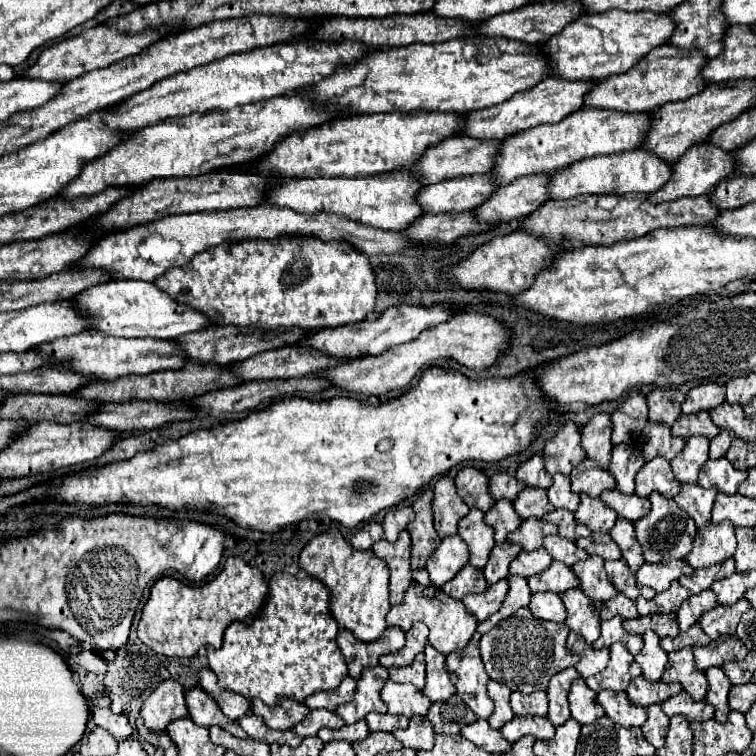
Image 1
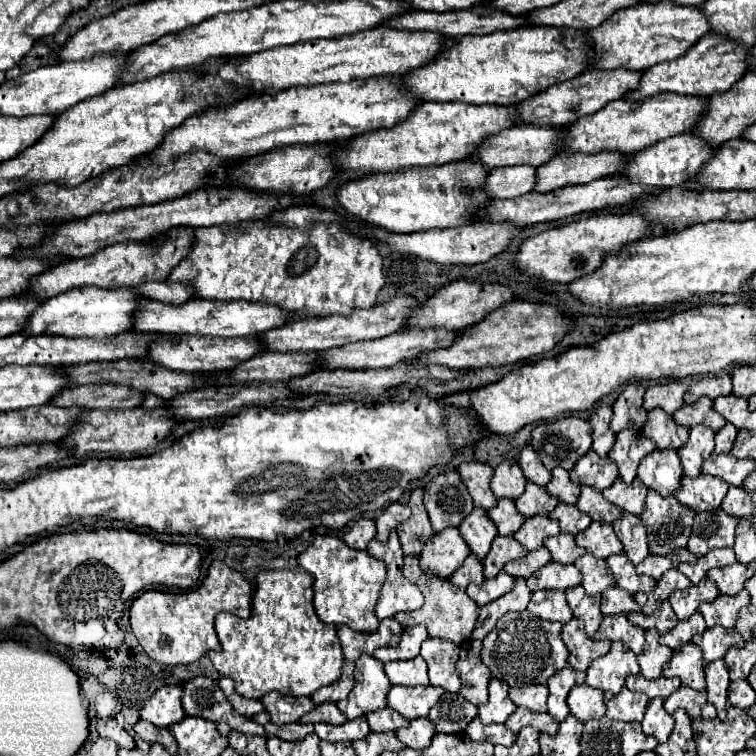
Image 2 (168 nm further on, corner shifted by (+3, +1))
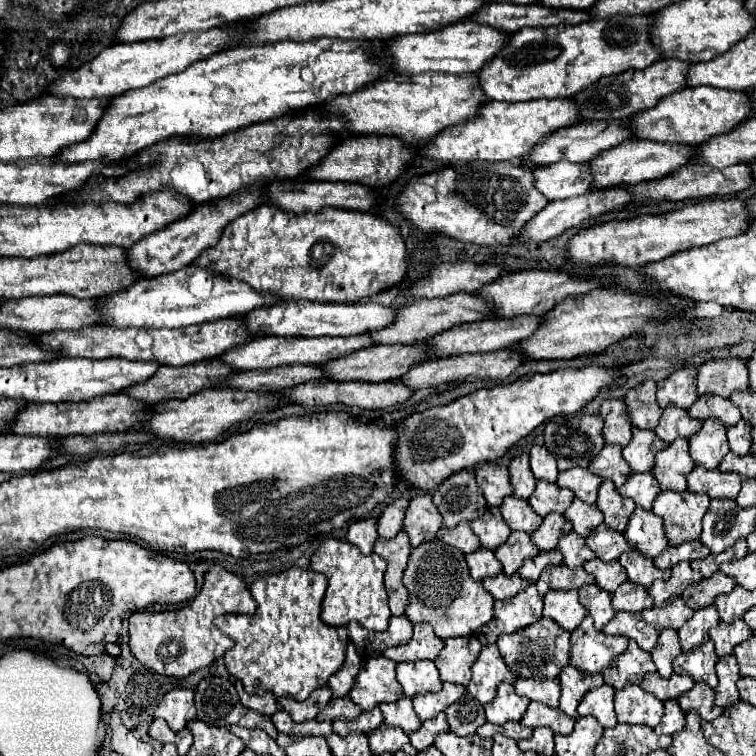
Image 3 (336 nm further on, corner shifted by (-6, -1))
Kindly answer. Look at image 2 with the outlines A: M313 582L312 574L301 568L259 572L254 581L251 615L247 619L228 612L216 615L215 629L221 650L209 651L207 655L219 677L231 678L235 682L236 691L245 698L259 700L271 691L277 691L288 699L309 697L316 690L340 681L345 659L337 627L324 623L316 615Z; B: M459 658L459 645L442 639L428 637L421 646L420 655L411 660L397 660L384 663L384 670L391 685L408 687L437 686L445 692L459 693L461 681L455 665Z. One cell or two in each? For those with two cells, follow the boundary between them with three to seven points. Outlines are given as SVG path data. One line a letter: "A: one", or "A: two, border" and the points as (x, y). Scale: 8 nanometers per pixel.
A: one
B: two, border (418, 655), (425, 662), (429, 684)

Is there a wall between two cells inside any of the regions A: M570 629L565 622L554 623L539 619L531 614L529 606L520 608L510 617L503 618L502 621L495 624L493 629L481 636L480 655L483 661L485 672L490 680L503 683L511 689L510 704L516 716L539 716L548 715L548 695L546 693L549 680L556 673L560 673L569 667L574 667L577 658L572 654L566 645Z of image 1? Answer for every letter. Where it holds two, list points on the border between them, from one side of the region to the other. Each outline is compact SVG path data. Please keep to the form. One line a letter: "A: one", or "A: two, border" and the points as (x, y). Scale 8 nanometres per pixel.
A: two, border (545, 690), (539, 689), (527, 693), (519, 690), (512, 692)

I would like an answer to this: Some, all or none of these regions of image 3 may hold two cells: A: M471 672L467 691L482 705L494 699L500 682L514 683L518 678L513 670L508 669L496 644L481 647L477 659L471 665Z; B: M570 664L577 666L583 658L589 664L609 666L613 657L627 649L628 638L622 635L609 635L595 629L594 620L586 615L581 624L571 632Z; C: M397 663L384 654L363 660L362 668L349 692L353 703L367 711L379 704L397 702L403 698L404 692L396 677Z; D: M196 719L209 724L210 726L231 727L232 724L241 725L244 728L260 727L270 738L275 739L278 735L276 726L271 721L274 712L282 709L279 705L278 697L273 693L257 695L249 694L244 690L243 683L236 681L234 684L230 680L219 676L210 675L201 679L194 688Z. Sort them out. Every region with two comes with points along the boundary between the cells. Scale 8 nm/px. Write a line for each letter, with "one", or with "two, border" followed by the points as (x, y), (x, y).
A: one
B: one
C: one
D: two, border (234, 684), (238, 700), (242, 705), (269, 717)

